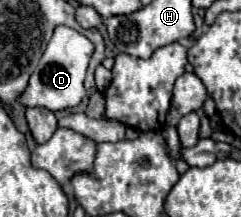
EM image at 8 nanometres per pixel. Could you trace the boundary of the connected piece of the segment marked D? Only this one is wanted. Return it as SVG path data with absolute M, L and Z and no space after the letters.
M57 26L51 42L47 44L41 56L39 66L31 74L29 86L25 94L21 96L21 104L31 106L31 108L41 106L51 112L75 108L77 104L81 104L81 100L85 98L83 80L85 80L85 70L87 70L91 54L93 54L93 44L83 34L79 34L77 30L69 26Z

